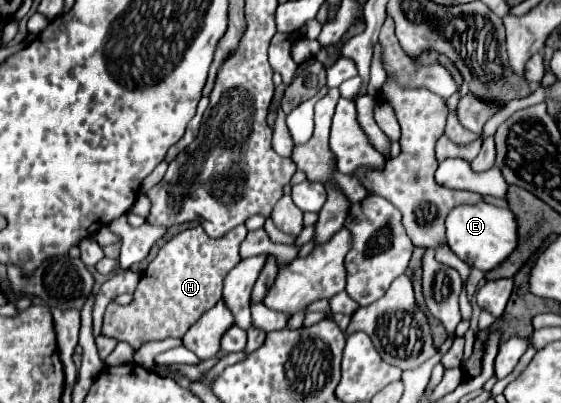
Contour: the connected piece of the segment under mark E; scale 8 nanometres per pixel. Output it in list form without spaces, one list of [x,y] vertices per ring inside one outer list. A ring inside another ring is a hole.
[[[490,203],[456,205],[446,217],[446,241],[448,247],[470,267],[490,271],[498,267],[516,247],[516,219],[510,209],[500,209]]]

